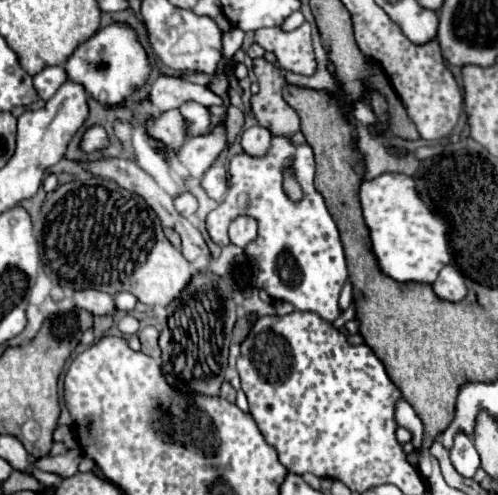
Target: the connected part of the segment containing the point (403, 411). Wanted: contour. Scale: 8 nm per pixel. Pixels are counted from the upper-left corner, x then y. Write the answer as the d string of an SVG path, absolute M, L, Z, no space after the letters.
M398 399L396 405L394 405L394 417L396 417L396 423L404 429L408 429L412 433L412 445L416 449L420 449L420 441L422 441L422 421L420 417L416 415L416 411L412 409L410 403L406 403L404 399Z

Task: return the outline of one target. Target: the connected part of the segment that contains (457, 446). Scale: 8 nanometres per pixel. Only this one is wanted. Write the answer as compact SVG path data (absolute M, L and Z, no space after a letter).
M462 431L454 435L454 445L450 449L450 461L462 477L472 477L476 469L480 467L480 455L474 449L472 439Z

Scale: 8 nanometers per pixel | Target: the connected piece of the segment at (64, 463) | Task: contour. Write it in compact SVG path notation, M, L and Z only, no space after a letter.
M80 447L66 451L64 455L56 455L56 457L42 457L36 461L36 467L46 471L46 473L56 473L62 479L72 477L78 471L78 463L82 459L82 451Z

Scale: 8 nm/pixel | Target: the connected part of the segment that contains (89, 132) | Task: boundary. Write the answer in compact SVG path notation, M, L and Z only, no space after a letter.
M94 125L90 129L86 129L84 133L84 139L82 139L82 149L84 151L98 151L98 149L104 149L108 145L108 139L106 139L106 131L100 127L100 125Z

